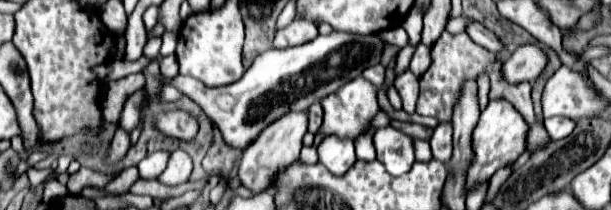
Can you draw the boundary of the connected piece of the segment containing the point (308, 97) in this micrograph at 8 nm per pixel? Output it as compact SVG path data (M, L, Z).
M333 30L329 36L319 34L317 38L301 46L285 50L271 48L259 54L251 64L251 68L243 74L243 78L229 86L207 88L199 80L189 76L165 78L163 74L159 74L159 80L163 84L175 86L181 94L197 102L203 108L203 112L215 122L225 142L241 150L247 144L251 144L261 134L261 130L279 116L291 110L309 108L313 102L319 102L321 98L333 94L349 80L361 76L365 68L379 64L383 48L385 42L379 38L379 34L363 36L363 34Z

